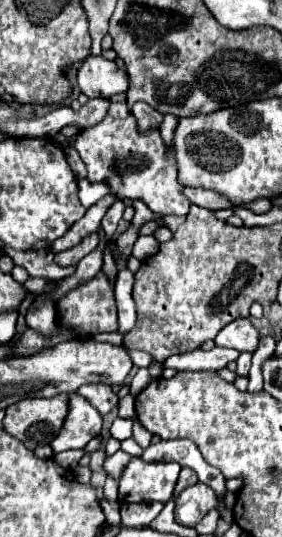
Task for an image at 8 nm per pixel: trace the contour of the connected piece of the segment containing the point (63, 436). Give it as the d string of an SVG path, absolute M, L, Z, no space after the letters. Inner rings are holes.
M70 394L68 406L70 410L62 424L62 430L50 442L54 454L84 448L92 438L100 434L102 428L102 416L98 416L98 410L94 410L94 406L80 394Z

